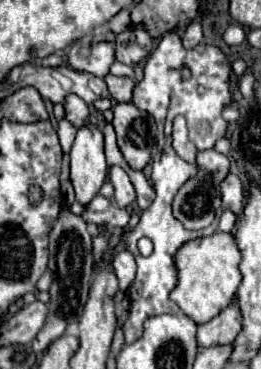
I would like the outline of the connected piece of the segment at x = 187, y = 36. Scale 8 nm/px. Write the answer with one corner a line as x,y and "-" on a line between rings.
193,20
193,22
187,26
185,34
183,34
183,46
185,46
185,48
195,48
195,46
197,46
201,40
203,40
201,22

